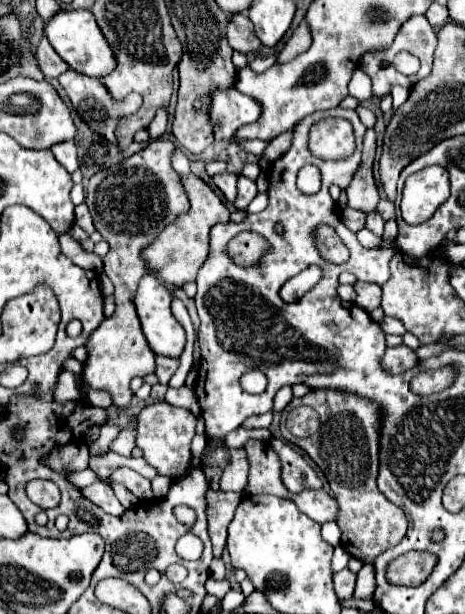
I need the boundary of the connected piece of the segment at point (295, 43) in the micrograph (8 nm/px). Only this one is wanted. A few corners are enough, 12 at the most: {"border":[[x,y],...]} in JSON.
{"border":[[308,21],[294,29],[278,63],[294,59],[312,43]]}

